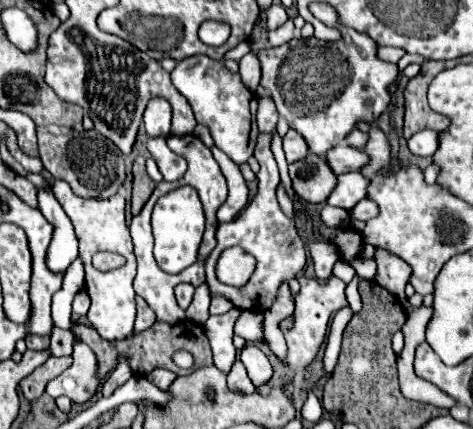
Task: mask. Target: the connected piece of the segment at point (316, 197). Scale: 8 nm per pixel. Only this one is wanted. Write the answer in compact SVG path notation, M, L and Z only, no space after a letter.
M308 153L306 159L292 163L290 177L294 191L308 203L324 203L338 183L326 157L314 153Z

